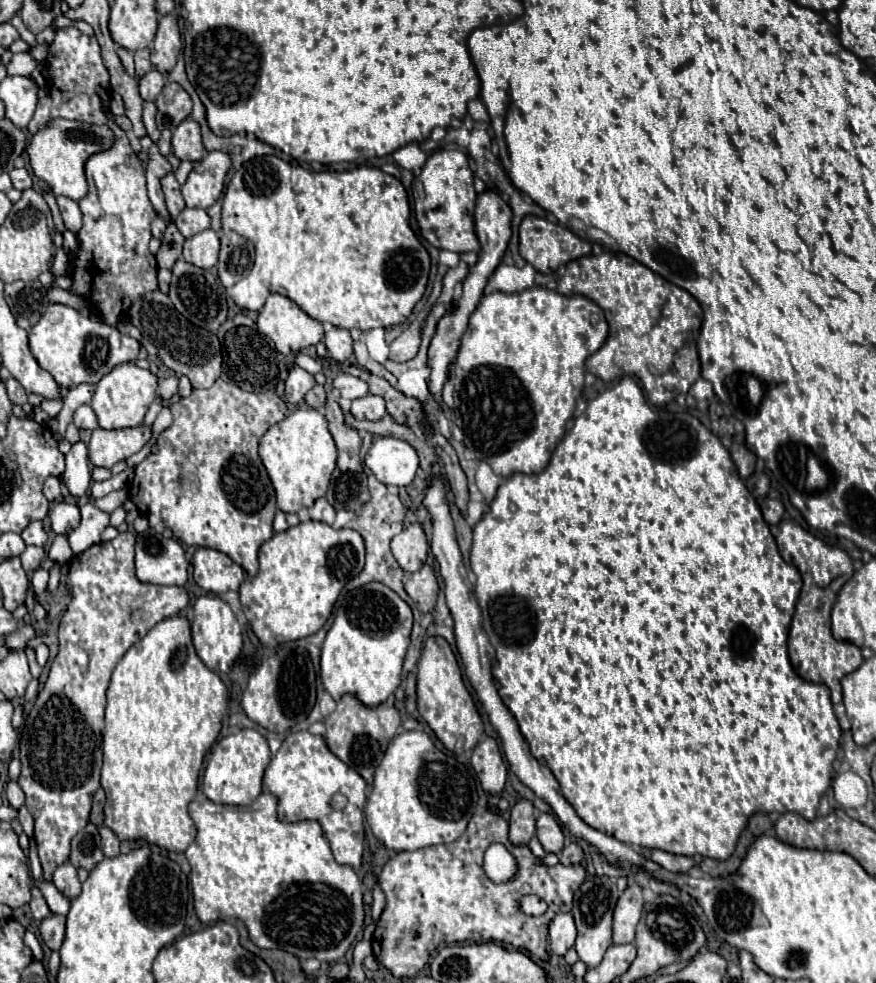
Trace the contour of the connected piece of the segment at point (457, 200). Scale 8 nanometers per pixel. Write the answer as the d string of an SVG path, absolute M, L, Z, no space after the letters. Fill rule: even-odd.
M439 149L429 155L419 181L423 183L425 197L415 201L415 217L421 235L437 249L449 249L455 253L481 251L481 243L475 235L473 209L477 193L473 189L473 171L469 167L469 157L461 149Z

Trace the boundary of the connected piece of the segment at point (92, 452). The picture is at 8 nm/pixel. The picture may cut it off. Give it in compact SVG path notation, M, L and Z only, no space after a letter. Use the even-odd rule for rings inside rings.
M141 423L125 429L101 429L97 427L89 441L89 461L93 467L111 469L115 463L141 451L151 439L151 427Z

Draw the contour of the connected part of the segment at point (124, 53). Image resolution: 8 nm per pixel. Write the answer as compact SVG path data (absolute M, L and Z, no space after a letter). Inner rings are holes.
M117 47L117 55L121 57L121 63L125 67L125 71L135 77L135 67L133 67L133 53L129 49L123 49L123 47Z

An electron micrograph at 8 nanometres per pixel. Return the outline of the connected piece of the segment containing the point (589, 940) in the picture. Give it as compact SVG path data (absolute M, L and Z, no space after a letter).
M589 877L583 881L583 885L577 889L575 899L573 899L573 919L577 925L577 941L575 941L575 949L579 959L589 967L597 967L607 951L607 947L613 943L611 941L611 915L615 909L615 903L619 899L619 891L615 887L615 879L609 877Z

